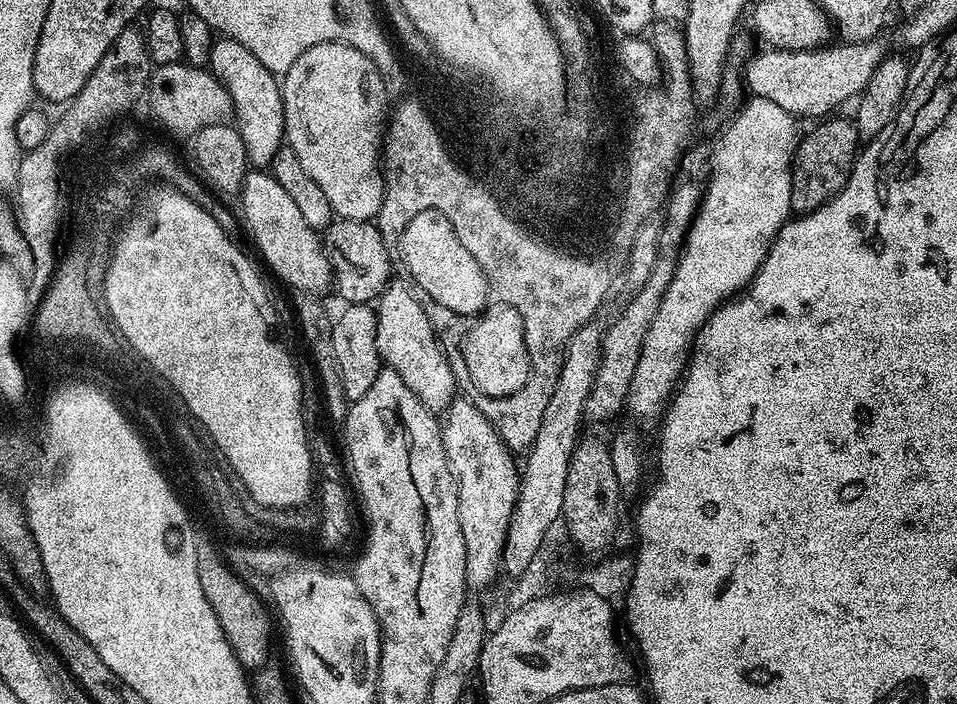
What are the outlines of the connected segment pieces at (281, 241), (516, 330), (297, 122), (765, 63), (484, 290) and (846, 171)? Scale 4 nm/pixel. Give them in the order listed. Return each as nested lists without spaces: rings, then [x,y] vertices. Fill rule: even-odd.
[[[252,170],[244,177],[244,185],[238,193],[240,216],[244,219],[244,228],[252,235],[258,251],[264,260],[289,284],[297,288],[300,294],[320,294],[333,287],[332,267],[317,229],[312,228],[299,212],[298,206],[290,199],[290,194],[268,170]]]
[[[497,307],[497,312],[485,313],[465,336],[460,344],[460,355],[474,380],[492,394],[514,390],[526,376],[525,336],[523,322],[514,309]],[[488,314],[488,315],[487,315]]]
[[[337,40],[322,42],[318,46],[310,46],[310,50],[306,50],[306,54],[302,54],[298,58],[298,62],[294,62],[294,66],[290,66],[290,70],[283,73],[280,93],[284,99],[284,135],[287,147],[292,148],[294,154],[298,154],[298,162],[302,162],[306,174],[310,174],[310,178],[314,178],[314,182],[318,182],[318,186],[322,186],[322,194],[326,194],[326,199],[329,200],[333,213],[345,220],[375,221],[384,201],[382,141],[386,135],[386,112],[384,116],[386,89],[384,87],[384,77],[380,75],[379,70],[374,66],[374,62],[370,58],[366,58],[366,54],[362,54],[362,50],[358,50],[349,44],[340,44]]]
[[[884,38],[863,40],[857,44],[836,42],[831,46],[816,48],[813,52],[786,52],[764,50],[744,68],[744,80],[752,96],[770,98],[790,115],[824,118],[839,104],[855,101],[863,92],[870,74],[889,55],[890,48]],[[836,44],[836,45],[835,45]],[[833,47],[833,48],[832,48]]]
[[[424,204],[424,208],[416,208],[416,212],[404,220],[404,225],[407,228],[401,236],[398,250],[402,252],[407,270],[429,295],[428,298],[449,313],[481,313],[489,299],[487,282],[477,259],[459,241],[453,228],[456,220],[452,220],[444,208]]]
[[[824,118],[819,121],[820,124],[808,137],[801,139],[796,145],[796,151],[792,158],[792,193],[790,202],[792,203],[792,212],[803,214],[812,212],[815,208],[820,208],[827,200],[833,200],[834,197],[846,186],[848,176],[852,172],[852,165],[858,155],[856,140],[858,133],[856,125],[851,119],[832,120],[836,118]]]

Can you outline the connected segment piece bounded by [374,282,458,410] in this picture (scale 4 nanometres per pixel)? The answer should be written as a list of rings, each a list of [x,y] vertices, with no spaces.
[[[389,283],[374,304],[377,318],[376,348],[380,352],[380,359],[400,375],[402,382],[414,390],[416,397],[427,408],[447,409],[458,389],[448,359],[444,357],[441,341],[436,335],[434,322],[426,314],[422,300],[406,285],[396,283]]]

